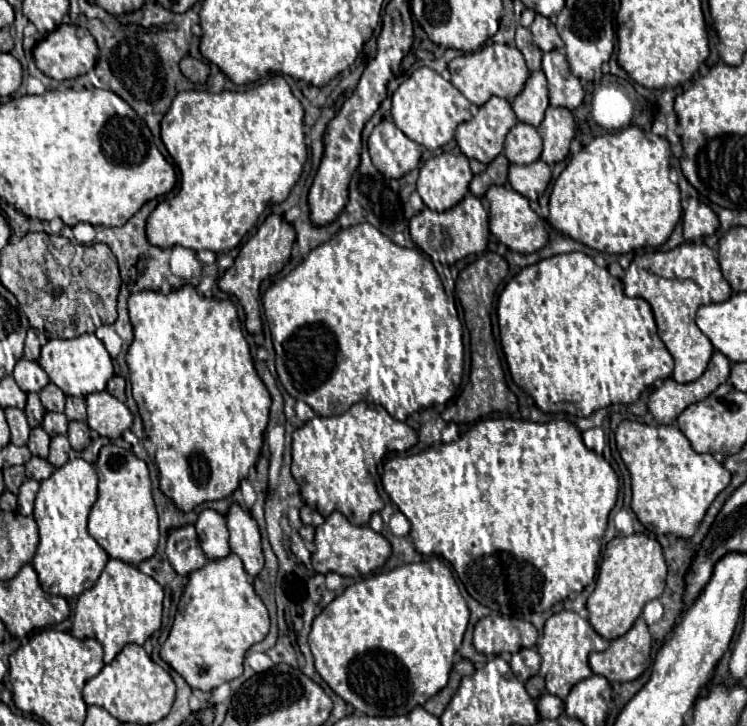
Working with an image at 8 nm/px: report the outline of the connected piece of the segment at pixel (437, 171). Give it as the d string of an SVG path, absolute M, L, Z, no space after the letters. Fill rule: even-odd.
M445 152L423 164L417 178L417 192L427 208L445 212L469 194L471 178L469 160L463 154Z

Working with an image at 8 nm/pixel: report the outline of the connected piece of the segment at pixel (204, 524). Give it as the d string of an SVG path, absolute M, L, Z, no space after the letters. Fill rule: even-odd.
M203 510L195 524L201 548L209 560L221 560L231 554L225 516L215 510Z

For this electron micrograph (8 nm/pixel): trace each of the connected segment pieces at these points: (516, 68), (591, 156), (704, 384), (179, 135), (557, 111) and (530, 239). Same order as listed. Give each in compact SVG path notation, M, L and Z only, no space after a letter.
M487 44L477 52L457 56L449 62L449 72L451 84L475 106L483 106L491 96L499 96L513 102L529 78L529 70L525 68L521 52L507 44Z
M629 126L617 134L605 134L605 136L599 136L595 138L591 144L583 146L583 150L579 154L573 154L567 168L561 172L561 176L557 178L557 182L553 184L553 190L551 190L551 196L549 196L549 224L559 230L561 234L593 248L593 250L599 250L599 252L607 252L609 254L627 254L627 252L633 252L633 250L639 250L643 246L661 246L673 232L675 224L679 222L681 218L681 196L679 196L679 188L677 184L673 184L669 180L669 156L671 156L671 150L669 150L669 142L661 136L655 136L653 132L645 132L641 130L639 126Z
M715 352L711 356L709 368L705 374L691 382L691 384L679 384L673 378L663 380L649 396L649 412L653 414L657 424L675 424L679 414L695 404L705 400L717 386L721 386L729 378L731 362L721 352Z
M271 76L267 82L245 92L179 92L161 120L161 138L181 170L181 190L171 200L161 202L149 216L147 236L157 248L183 246L195 252L211 250L215 254L237 248L265 208L281 204L289 196L307 160L303 106L281 76Z
M549 106L545 112L545 118L537 130L543 138L541 160L545 160L549 166L565 160L569 154L569 144L575 136L573 114L567 108Z
M493 186L485 194L489 202L489 228L491 234L503 242L509 250L519 254L531 254L541 250L547 244L547 230L545 222L531 210L529 200L523 198L519 192L515 192L511 186Z

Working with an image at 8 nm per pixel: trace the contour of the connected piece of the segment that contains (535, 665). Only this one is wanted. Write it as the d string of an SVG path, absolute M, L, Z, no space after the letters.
M521 648L517 654L513 654L509 664L511 664L511 670L517 676L517 680L521 680L525 684L531 676L535 676L539 672L541 656L537 654L535 648Z

